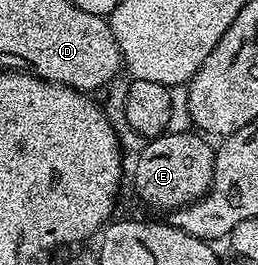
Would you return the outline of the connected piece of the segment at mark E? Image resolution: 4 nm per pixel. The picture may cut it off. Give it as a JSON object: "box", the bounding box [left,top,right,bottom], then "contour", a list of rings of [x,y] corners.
{"box":[135,131,215,211],"contour":[[[168,131],[159,137],[150,138],[138,150],[135,161],[135,189],[147,205],[155,209],[174,211],[183,209],[195,201],[201,201],[211,190],[215,149],[206,136],[198,132],[175,133]]]}

